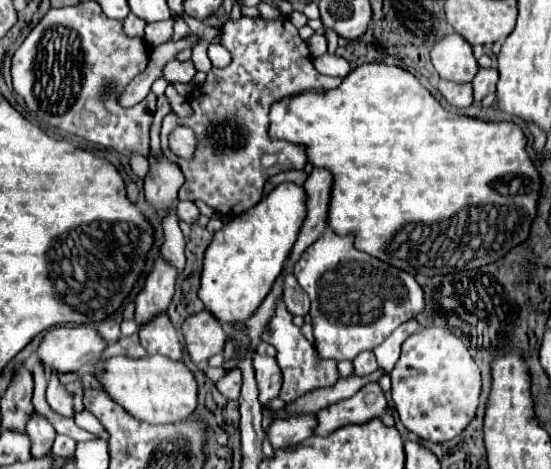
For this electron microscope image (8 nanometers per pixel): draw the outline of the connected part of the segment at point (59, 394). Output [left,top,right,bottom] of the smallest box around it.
[47,370,73,418]

